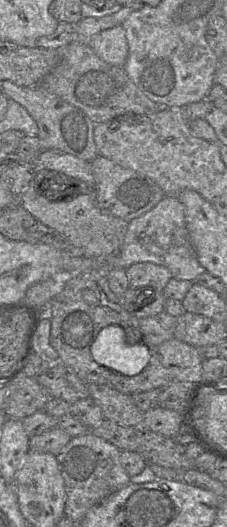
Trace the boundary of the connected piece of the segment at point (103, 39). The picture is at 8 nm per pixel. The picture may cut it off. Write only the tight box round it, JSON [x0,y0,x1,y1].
[89,25,128,67]

